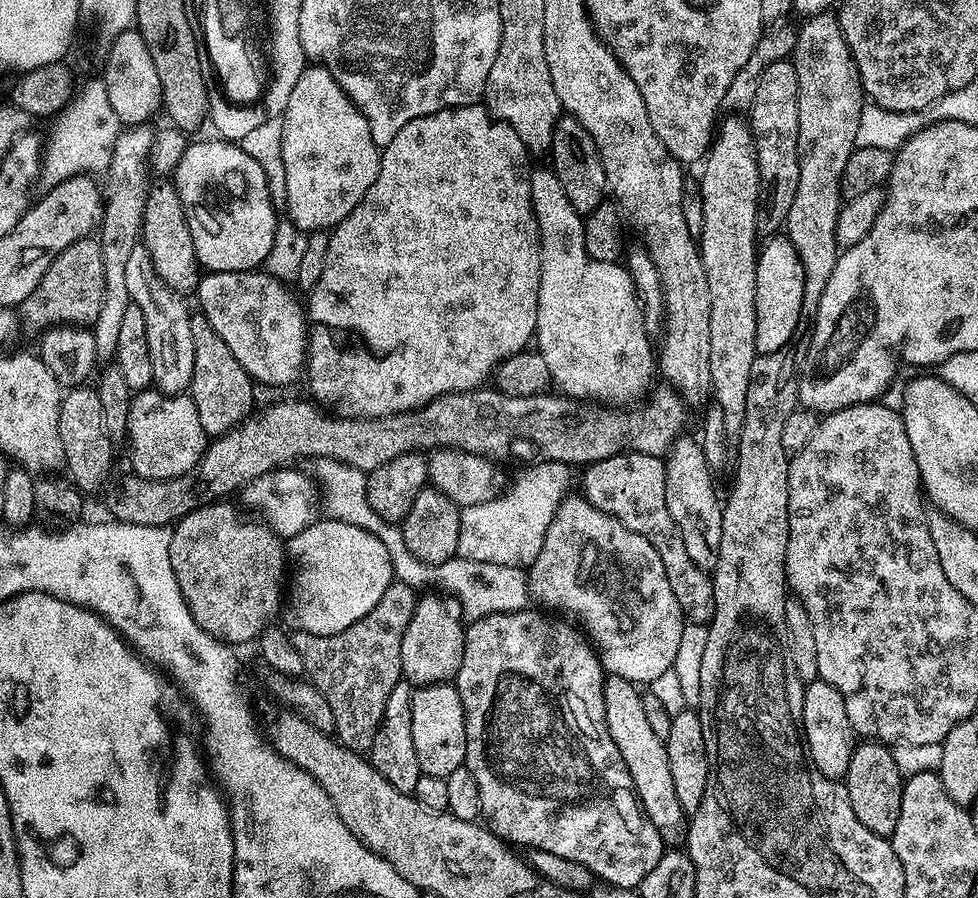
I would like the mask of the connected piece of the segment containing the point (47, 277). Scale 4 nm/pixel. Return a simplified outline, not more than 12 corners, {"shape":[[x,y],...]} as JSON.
{"shape":[[96,238],[66,246],[22,305],[22,324],[91,326],[106,270]]}

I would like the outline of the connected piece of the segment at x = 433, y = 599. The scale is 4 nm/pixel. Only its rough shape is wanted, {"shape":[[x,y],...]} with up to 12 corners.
{"shape":[[421,595],[402,634],[413,686],[455,681],[465,625]]}

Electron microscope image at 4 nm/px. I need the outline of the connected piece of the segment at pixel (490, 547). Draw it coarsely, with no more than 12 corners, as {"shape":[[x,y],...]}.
{"shape":[[541,459],[460,510],[458,555],[519,568],[542,550],[573,469]]}

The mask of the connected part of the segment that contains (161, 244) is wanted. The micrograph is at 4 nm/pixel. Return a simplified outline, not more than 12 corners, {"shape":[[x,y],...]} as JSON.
{"shape":[[175,183],[148,189],[140,236],[158,278],[192,294],[202,269]]}

